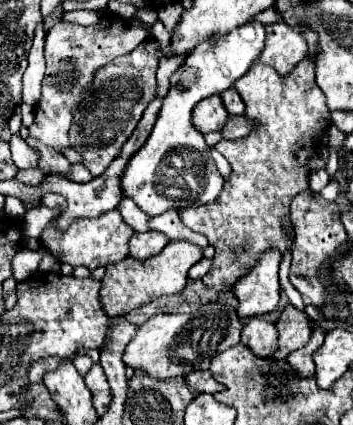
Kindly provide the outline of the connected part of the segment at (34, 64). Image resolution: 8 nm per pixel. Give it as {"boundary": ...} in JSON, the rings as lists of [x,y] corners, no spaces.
{"boundary":[[[40,24],[34,32],[34,46],[28,56],[28,68],[24,72],[24,102],[30,106],[36,106],[40,100],[40,82],[44,78],[44,32],[43,24]]]}

